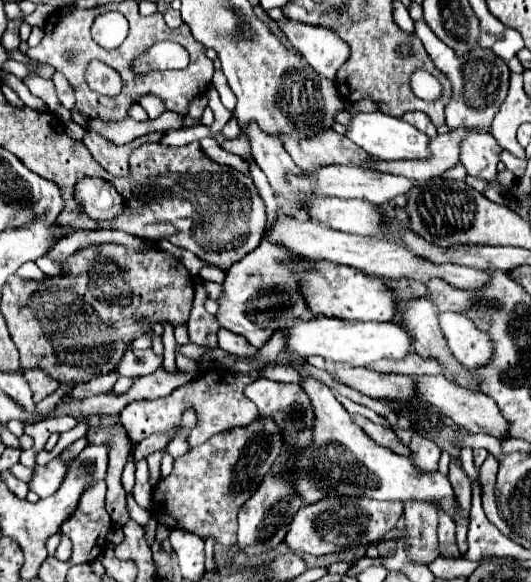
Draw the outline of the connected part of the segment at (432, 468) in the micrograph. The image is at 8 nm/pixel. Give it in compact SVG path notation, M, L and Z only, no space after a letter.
M402 432L400 438L412 450L410 462L418 470L422 470L422 472L436 472L438 470L438 454L442 454L442 450L434 442L420 438L416 434L410 434L410 432Z

